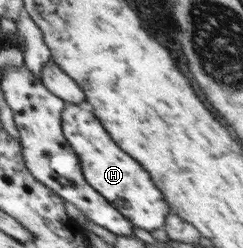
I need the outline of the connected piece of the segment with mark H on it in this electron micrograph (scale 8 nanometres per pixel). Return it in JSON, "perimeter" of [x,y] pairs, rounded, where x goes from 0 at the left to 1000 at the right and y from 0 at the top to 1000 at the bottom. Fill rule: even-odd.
{"perimeter":[[[272,411],[255,452],[255,528],[325,633],[350,726],[556,915],[613,935],[671,923],[679,883],[700,863],[671,782],[621,734],[613,702],[572,669],[572,653],[490,605],[490,589],[449,556],[440,524],[407,492],[383,456],[333,435],[325,419]]]}

